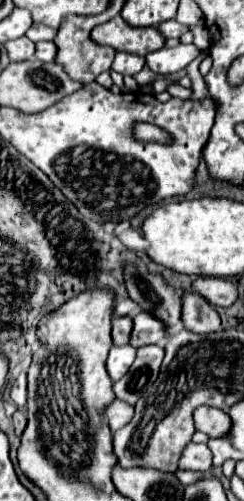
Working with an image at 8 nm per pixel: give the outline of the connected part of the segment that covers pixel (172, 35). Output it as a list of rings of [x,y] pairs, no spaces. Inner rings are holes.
[[[170,19],[170,21],[162,23],[162,25],[158,25],[158,31],[164,35],[164,39],[178,39],[178,37],[182,37],[182,33],[188,31],[188,27],[180,25],[174,19]]]

